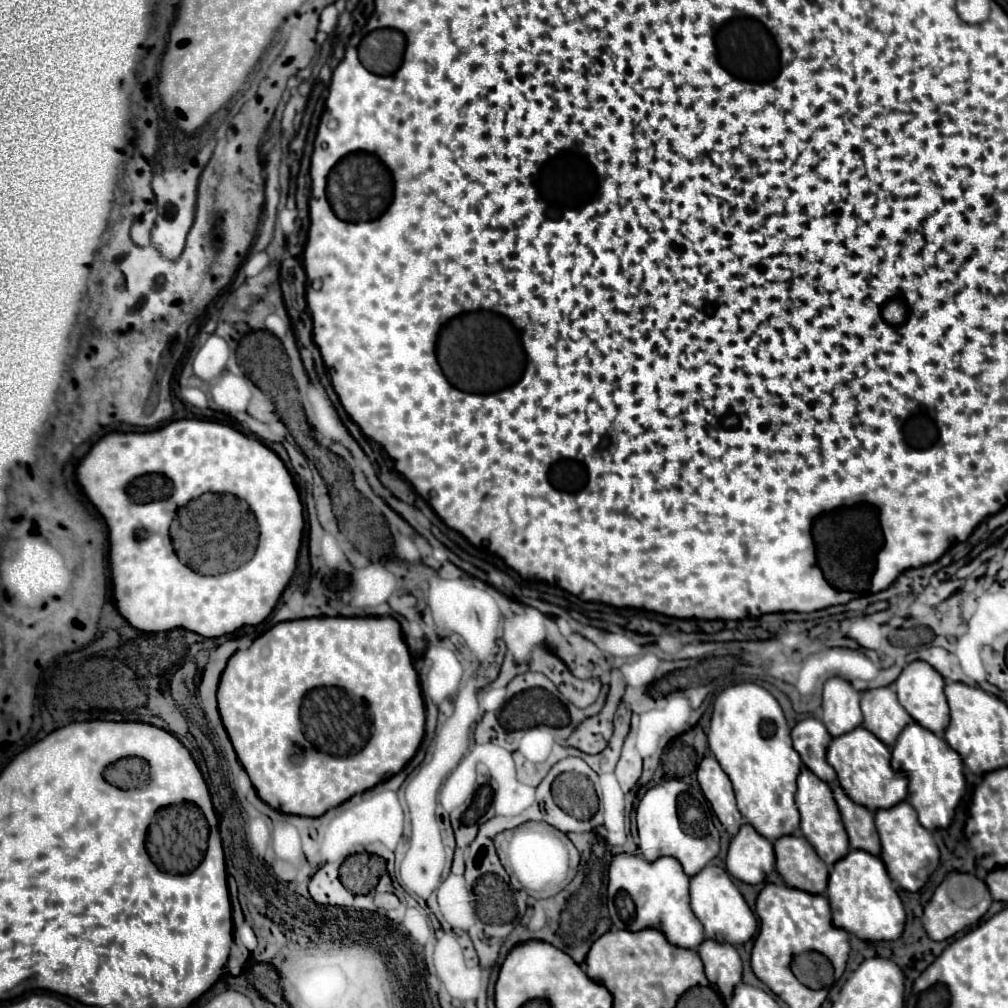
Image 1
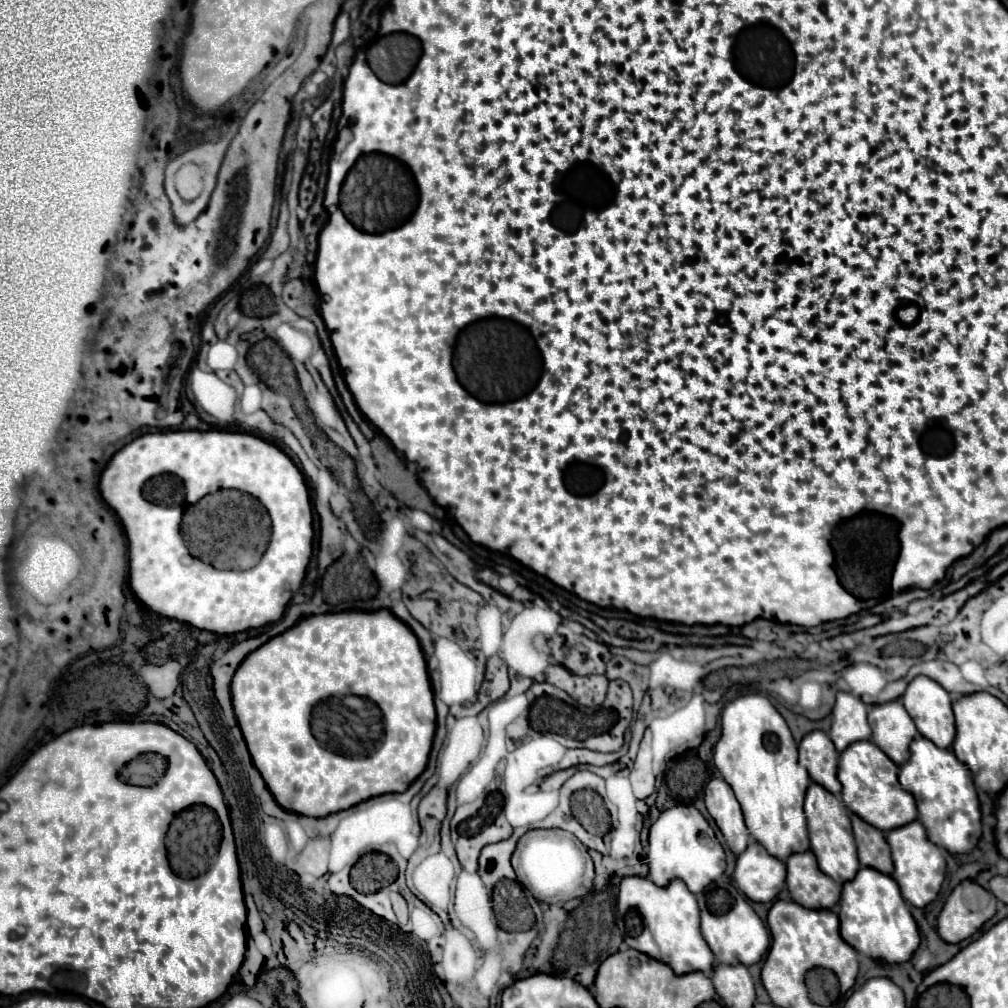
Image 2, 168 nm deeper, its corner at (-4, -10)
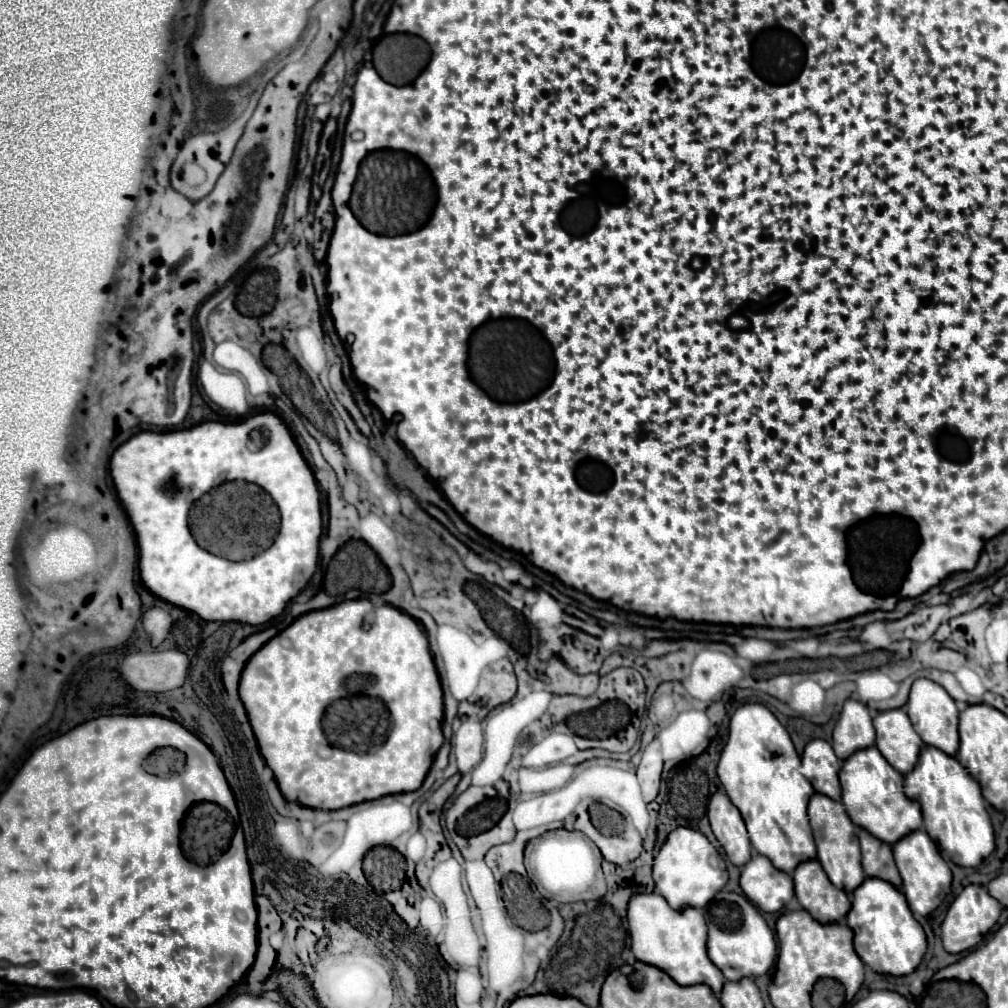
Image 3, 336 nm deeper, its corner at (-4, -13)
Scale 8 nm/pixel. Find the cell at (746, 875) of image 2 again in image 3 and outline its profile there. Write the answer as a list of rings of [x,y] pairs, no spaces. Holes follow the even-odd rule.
[[[755,855],[741,869],[739,883],[749,901],[767,913],[781,911],[795,897],[793,877],[775,869],[763,855]]]

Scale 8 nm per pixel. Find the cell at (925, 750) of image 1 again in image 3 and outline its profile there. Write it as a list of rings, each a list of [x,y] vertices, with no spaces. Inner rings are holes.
[[[925,747],[915,769],[905,775],[905,795],[921,805],[925,831],[955,865],[977,867],[993,853],[995,833],[979,783],[955,757],[945,755],[937,747]]]

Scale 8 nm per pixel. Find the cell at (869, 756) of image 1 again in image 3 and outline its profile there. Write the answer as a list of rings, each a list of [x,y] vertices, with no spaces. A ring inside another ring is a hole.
[[[877,747],[861,749],[845,759],[845,773],[843,767],[839,771],[839,781],[843,787],[843,805],[851,821],[877,839],[893,845],[901,835],[909,835],[909,831],[917,831],[923,825],[921,807],[917,801],[905,799],[903,793],[903,775],[895,771],[885,757],[877,751]]]

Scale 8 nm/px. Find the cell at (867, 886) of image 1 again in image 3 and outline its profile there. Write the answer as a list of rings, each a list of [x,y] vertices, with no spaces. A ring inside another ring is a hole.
[[[867,879],[855,889],[853,905],[847,913],[847,925],[855,933],[855,951],[875,973],[895,977],[909,975],[923,961],[923,955],[927,951],[925,931],[909,911],[905,895],[881,879]]]

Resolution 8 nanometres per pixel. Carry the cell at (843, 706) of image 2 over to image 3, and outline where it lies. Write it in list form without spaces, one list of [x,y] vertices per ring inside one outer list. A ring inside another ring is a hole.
[[[847,699],[839,721],[833,729],[833,751],[839,759],[847,759],[853,751],[861,751],[875,743],[874,713],[867,705]]]

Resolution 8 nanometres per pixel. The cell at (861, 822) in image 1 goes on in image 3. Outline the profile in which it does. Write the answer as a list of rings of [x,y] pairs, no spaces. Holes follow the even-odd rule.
[[[867,831],[859,833],[861,851],[863,851],[863,871],[867,877],[883,879],[893,887],[901,887],[901,877],[897,875],[897,867],[893,863],[891,845],[879,841]]]

